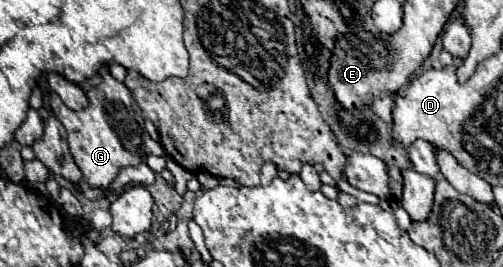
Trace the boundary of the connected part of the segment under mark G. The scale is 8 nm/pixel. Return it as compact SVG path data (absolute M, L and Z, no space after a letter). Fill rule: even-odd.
M104 74L102 82L88 90L88 100L88 108L74 112L60 100L56 92L50 94L50 108L64 124L74 162L82 170L82 176L90 186L108 186L118 176L120 168L136 166L144 162L148 154L164 154L164 148L146 132L142 112L134 102L132 92L128 92L128 88L112 74Z

